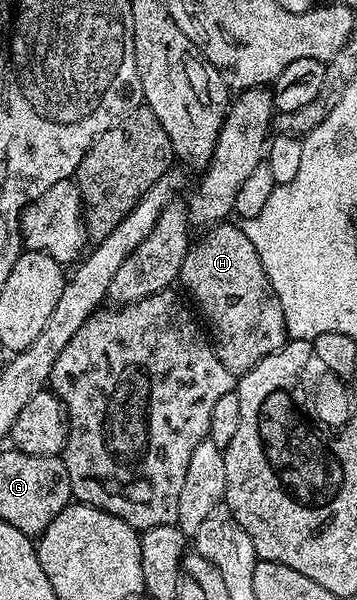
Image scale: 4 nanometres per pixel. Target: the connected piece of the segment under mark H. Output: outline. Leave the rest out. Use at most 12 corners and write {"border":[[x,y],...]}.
{"border":[[245,227],[189,245],[180,284],[237,378],[288,343]]}

